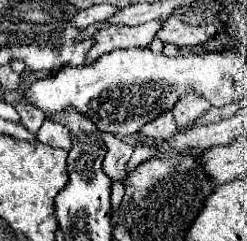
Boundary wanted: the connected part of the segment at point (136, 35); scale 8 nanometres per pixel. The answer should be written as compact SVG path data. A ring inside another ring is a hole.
M149 21L135 27L127 27L127 25L105 27L103 31L95 33L93 47L89 49L89 55L87 55L87 63L95 63L101 55L105 55L111 49L147 47L159 29L161 29L161 21Z

